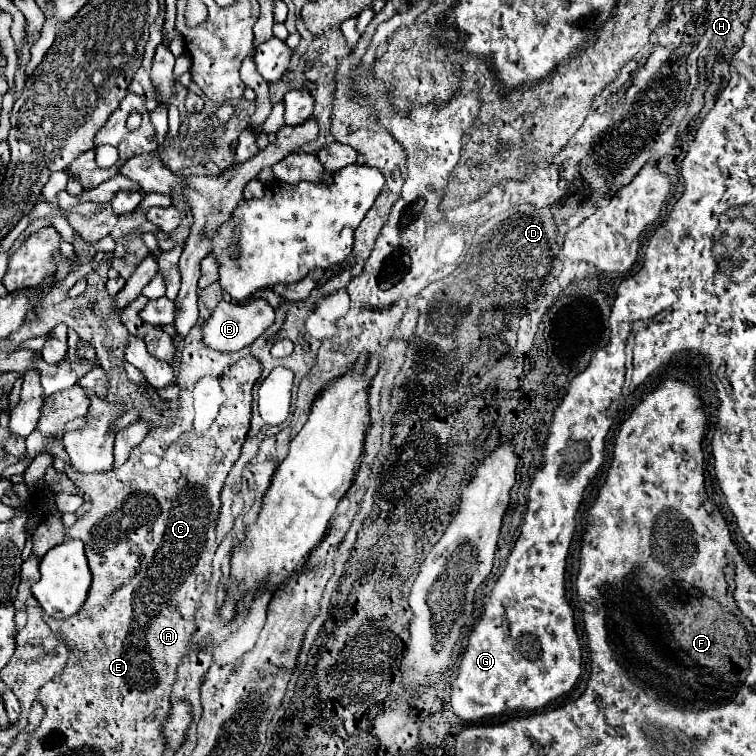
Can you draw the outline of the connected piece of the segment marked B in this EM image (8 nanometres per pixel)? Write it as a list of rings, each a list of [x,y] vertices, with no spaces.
[[[253,298],[251,302],[245,302],[243,306],[239,302],[221,300],[215,312],[209,316],[209,320],[203,326],[203,340],[215,350],[237,352],[245,346],[251,346],[273,324],[273,320],[275,320],[275,310],[265,298]]]

